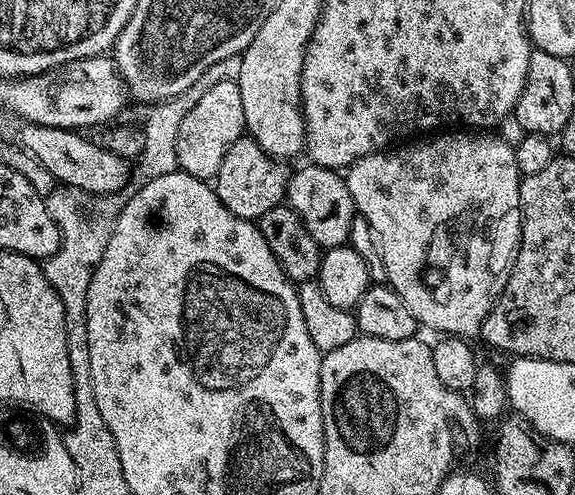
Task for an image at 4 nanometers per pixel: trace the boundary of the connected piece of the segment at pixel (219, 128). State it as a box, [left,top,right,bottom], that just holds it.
[175,81,246,181]

